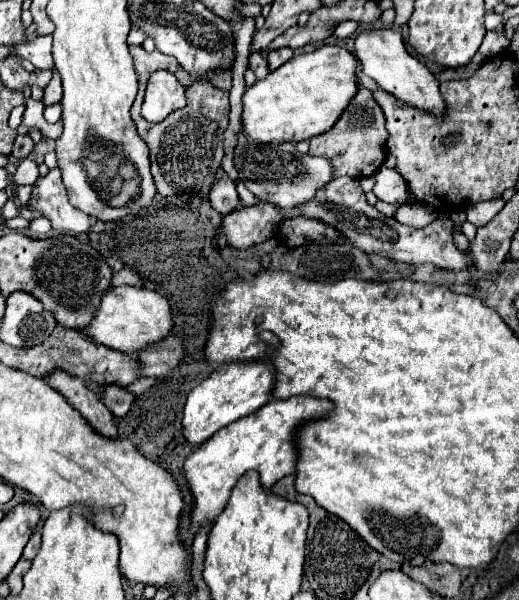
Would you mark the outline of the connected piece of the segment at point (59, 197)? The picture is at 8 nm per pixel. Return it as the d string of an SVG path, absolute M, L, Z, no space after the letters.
M52 169L46 177L36 181L30 209L42 211L60 233L86 233L90 229L90 217L70 205L58 169Z

